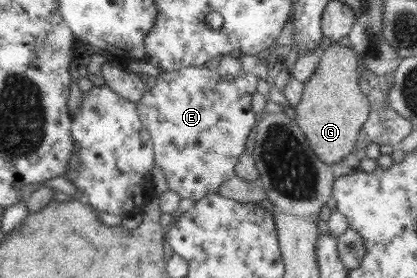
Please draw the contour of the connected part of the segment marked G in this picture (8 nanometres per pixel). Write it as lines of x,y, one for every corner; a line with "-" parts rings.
345,42
331,44
323,51
315,73
304,83
301,101
294,107
295,122
319,160
339,163
355,151
359,130
367,121
370,107
358,82
359,58

